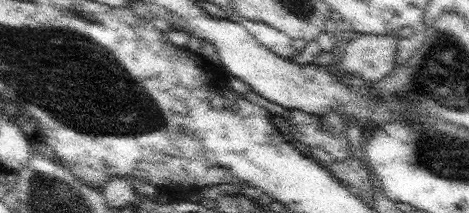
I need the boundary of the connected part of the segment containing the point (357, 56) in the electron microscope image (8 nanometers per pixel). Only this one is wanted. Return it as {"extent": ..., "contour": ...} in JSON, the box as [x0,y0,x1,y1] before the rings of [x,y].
{"extent":[341,34,397,82],"contour":[[[361,34],[341,44],[343,72],[363,76],[363,80],[379,82],[396,68],[397,39],[393,35]]]}

